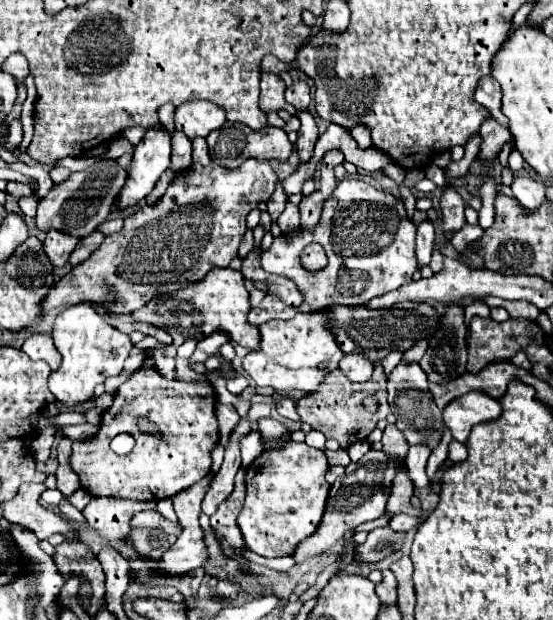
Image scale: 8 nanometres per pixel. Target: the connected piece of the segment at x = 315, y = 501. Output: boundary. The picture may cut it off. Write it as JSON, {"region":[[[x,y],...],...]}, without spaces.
{"region":[[[286,443],[282,449],[264,451],[246,471],[248,493],[237,517],[250,551],[262,557],[286,557],[316,531],[326,509],[330,485],[324,475],[328,461],[324,451],[306,443]]]}

